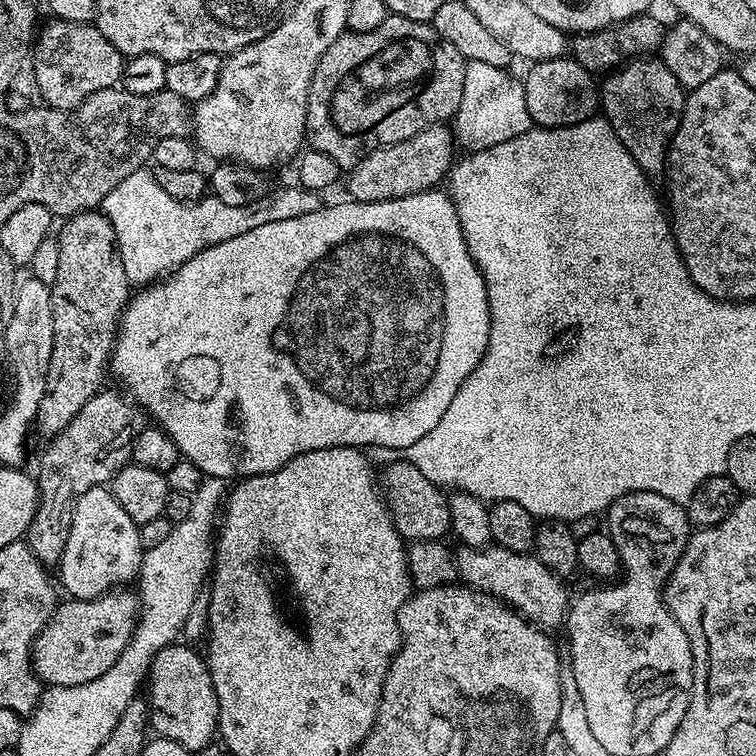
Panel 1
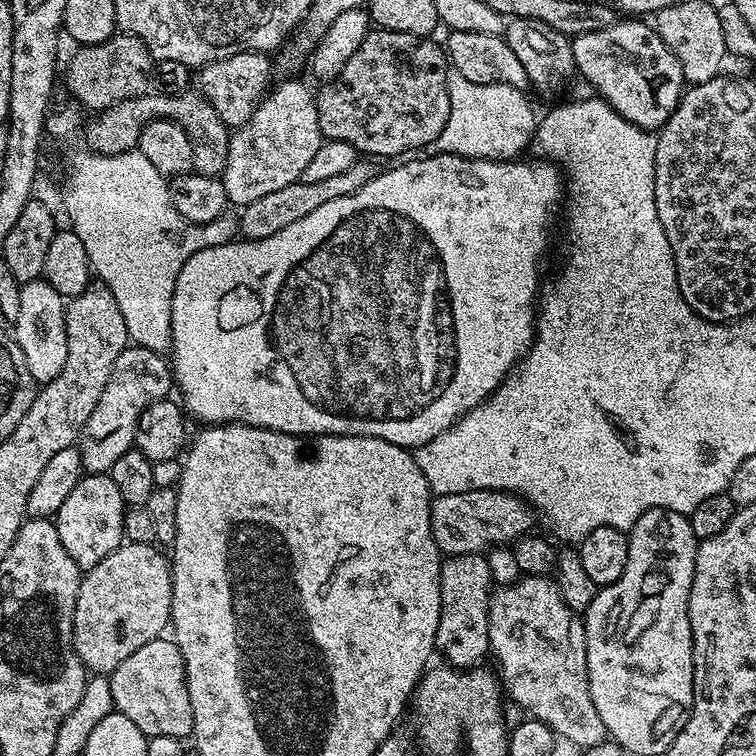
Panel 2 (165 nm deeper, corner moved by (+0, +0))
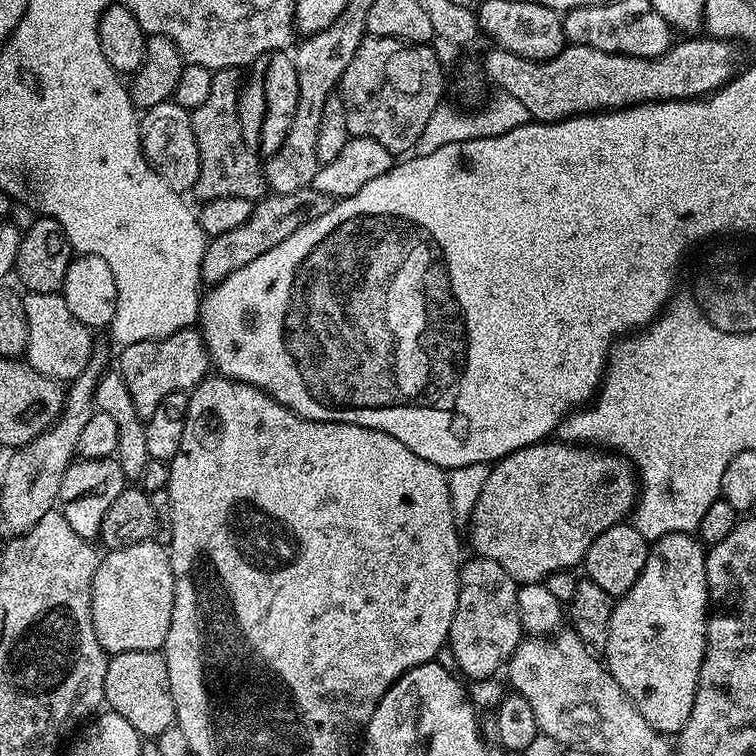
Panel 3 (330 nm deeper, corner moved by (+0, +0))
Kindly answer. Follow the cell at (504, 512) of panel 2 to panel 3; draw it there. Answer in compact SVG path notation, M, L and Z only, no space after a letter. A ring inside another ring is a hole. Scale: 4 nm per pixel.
M541 442L539 444L531 444L525 448L519 448L517 452L512 452L509 456L501 458L501 460L495 461L489 467L486 486L482 486L482 494L478 498L471 516L466 521L466 527L468 527L466 540L467 543L468 540L472 543L473 553L476 556L486 558L490 562L498 562L498 566L502 566L502 570L506 570L506 574L510 574L510 578L515 580L517 585L520 586L523 584L541 583L547 581L550 574L575 569L583 561L590 542L594 538L598 538L598 534L602 534L602 530L621 523L633 511L638 499L638 477L636 475L636 469L623 456L613 454L607 450L593 450L588 446L577 446L567 442L552 443Z

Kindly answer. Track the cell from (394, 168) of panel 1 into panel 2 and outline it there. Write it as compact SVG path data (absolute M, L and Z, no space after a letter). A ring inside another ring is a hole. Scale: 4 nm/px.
M364 158L357 159L354 166L349 166L342 174L331 178L325 178L319 182L302 182L297 180L290 186L282 186L282 190L274 190L274 194L266 194L263 198L258 198L258 202L250 202L243 205L242 211L238 216L238 232L245 240L261 240L270 238L278 230L286 230L290 222L298 222L298 218L306 218L313 210L318 210L318 206L323 206L326 202L334 202L334 198L339 196L349 196L366 182L370 182L374 175L374 168L368 164L369 161Z

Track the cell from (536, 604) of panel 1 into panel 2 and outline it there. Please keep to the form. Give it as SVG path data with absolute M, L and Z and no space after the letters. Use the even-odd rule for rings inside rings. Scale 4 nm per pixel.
M521 575L520 579L516 581L514 584L509 584L508 587L497 587L495 591L492 593L492 601L490 602L490 614L488 615L488 647L490 649L491 655L494 657L496 655L496 660L500 663L500 668L498 667L498 674L502 679L503 687L506 689L507 695L510 697L512 695L512 700L517 704L520 708L525 708L527 715L529 717L538 719L542 721L546 726L550 726L552 731L556 733L557 736L561 736L562 738L570 738L570 740L578 745L578 747L583 748L585 750L590 750L594 746L598 746L599 744L605 743L606 733L604 731L604 723L602 722L602 718L598 718L598 710L594 710L594 698L590 696L590 682L588 681L588 667L586 666L586 634L584 633L584 622L583 619L577 613L574 613L570 610L570 606L566 606L566 602L562 598L562 594L558 590L558 586L556 585L555 579L546 577L546 576L526 576Z

